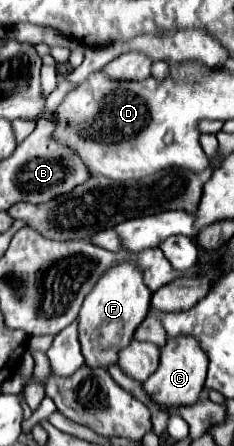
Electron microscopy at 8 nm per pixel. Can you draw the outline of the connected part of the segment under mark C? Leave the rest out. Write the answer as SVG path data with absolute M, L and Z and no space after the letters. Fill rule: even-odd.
M176 335L166 341L164 347L160 347L160 365L154 375L150 375L144 385L146 393L154 397L160 405L192 405L204 389L204 379L206 379L206 369L208 369L208 357L194 341L190 335Z

